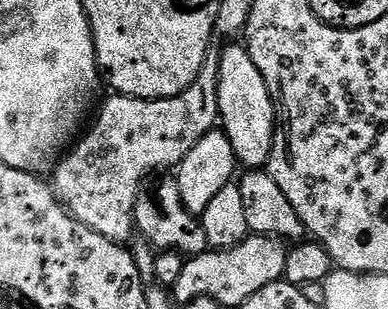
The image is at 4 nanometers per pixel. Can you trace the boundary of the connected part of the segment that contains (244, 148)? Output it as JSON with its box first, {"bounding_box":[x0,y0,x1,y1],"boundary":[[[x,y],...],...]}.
{"bounding_box":[219,42,275,170],"boundary":[[[231,42],[227,49],[219,52],[219,118],[221,131],[229,138],[229,146],[233,146],[236,161],[247,170],[263,170],[267,167],[267,159],[273,150],[275,137],[275,107],[269,94],[269,86],[265,86],[265,78],[261,78],[261,70],[253,62],[246,47]]]}

